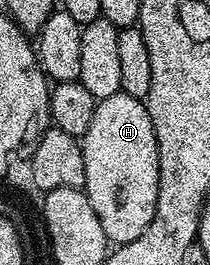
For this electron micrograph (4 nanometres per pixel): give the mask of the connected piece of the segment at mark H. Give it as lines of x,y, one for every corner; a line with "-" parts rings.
123,91
112,94
112,98
97,101
92,122
81,136
80,143
84,154
84,191
88,202
92,202
92,210
96,210
96,218
100,218
100,226
104,226
107,241
114,246
136,242
136,238
148,230
148,222
152,222
156,214
156,194
160,182
156,134
145,103

